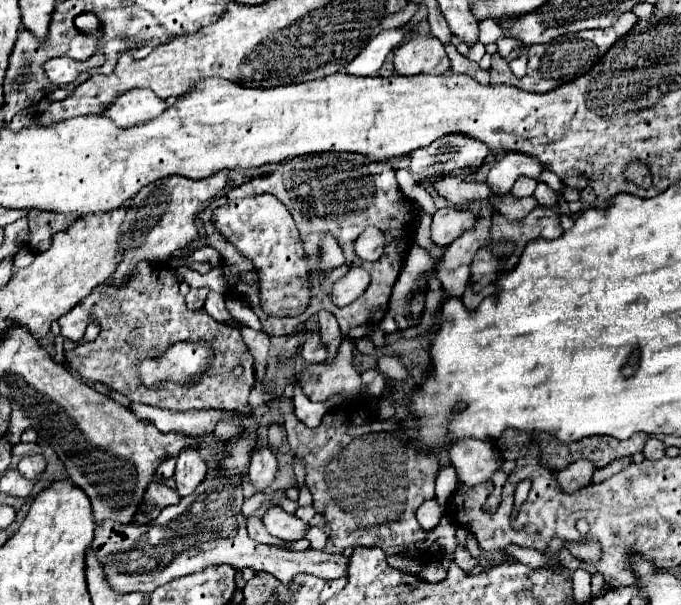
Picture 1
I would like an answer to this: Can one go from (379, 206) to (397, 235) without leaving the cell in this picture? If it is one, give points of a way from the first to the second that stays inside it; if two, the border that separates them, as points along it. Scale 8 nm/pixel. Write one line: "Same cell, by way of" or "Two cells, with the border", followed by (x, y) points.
Same cell, by way of (401, 218)

